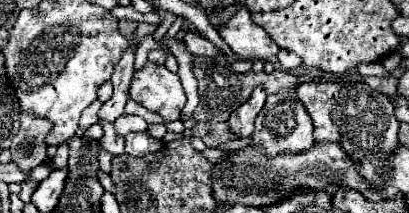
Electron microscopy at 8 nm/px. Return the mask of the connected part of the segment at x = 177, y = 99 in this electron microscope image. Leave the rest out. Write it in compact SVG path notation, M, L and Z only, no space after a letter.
M153 62L135 70L129 96L165 120L177 120L187 102L179 76Z

